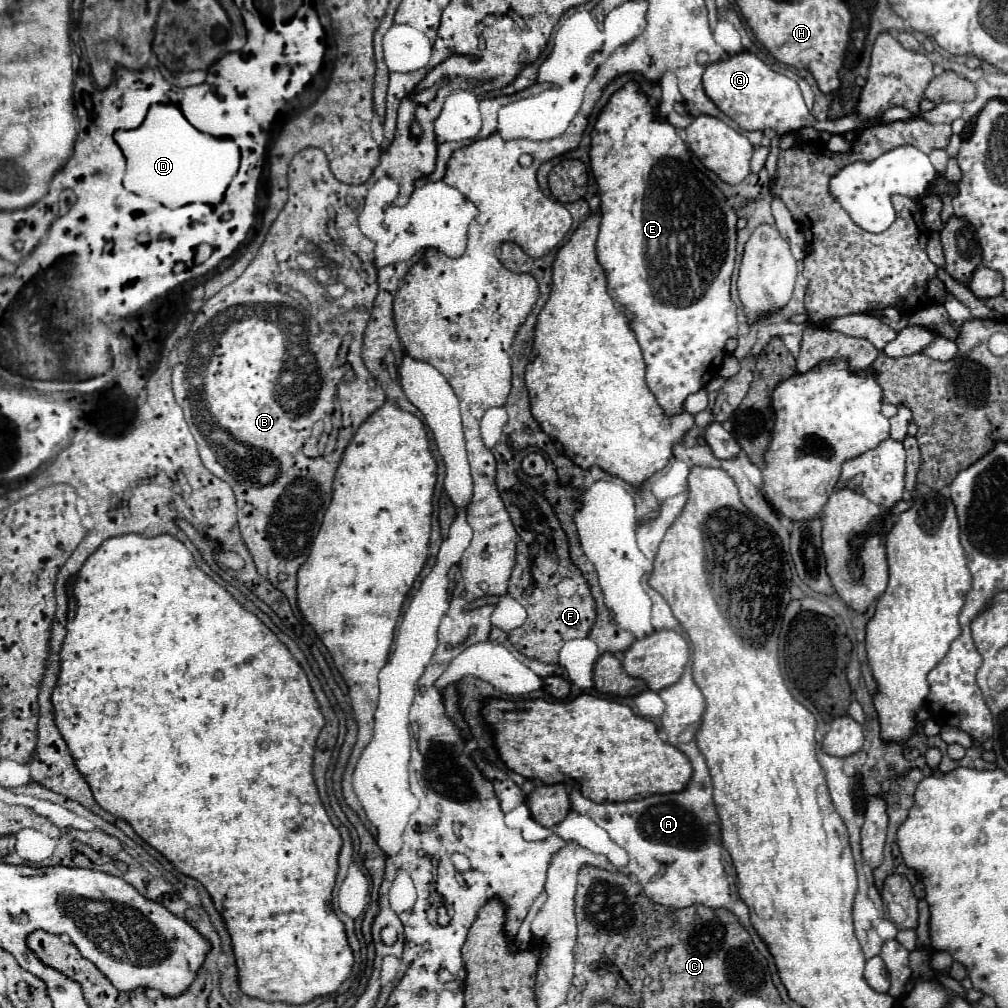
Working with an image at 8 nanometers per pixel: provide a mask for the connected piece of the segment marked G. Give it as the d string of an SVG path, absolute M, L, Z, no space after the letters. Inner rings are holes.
M739 52L729 56L727 60L713 62L705 68L703 74L705 94L715 102L715 106L729 116L741 130L765 130L775 128L777 136L771 140L771 154L765 162L771 178L775 178L777 170L777 154L779 154L779 138L789 130L799 130L803 126L817 126L817 120L809 114L801 90L795 80L773 72L763 60L759 60L751 52ZM757 100L757 102L755 102ZM781 114L781 116L773 116Z

